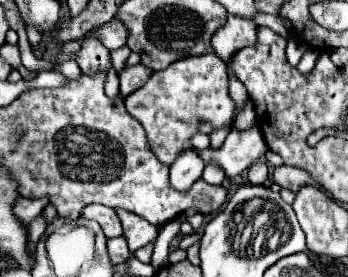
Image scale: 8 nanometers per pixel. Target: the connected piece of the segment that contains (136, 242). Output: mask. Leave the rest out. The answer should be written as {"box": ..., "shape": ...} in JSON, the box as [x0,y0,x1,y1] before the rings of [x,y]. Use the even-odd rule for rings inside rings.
{"box":[117,210,159,252],"shape":[[[117,210],[117,216],[123,224],[123,236],[127,238],[131,252],[135,252],[137,248],[141,248],[149,242],[155,242],[157,234],[159,234],[157,226],[153,226],[151,222],[145,222],[145,218],[141,218],[133,212],[127,212],[127,210]]]}

